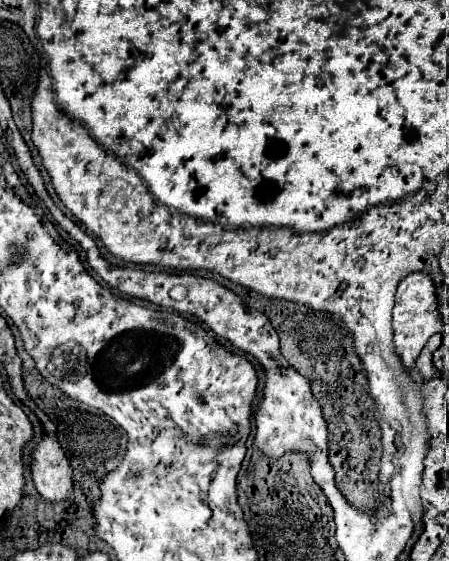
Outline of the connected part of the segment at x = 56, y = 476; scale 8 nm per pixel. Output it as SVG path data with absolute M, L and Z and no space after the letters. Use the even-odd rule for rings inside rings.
M40 412L40 422L44 424L44 438L34 450L32 458L32 480L38 494L48 502L62 502L72 498L72 466L60 448L54 422Z

